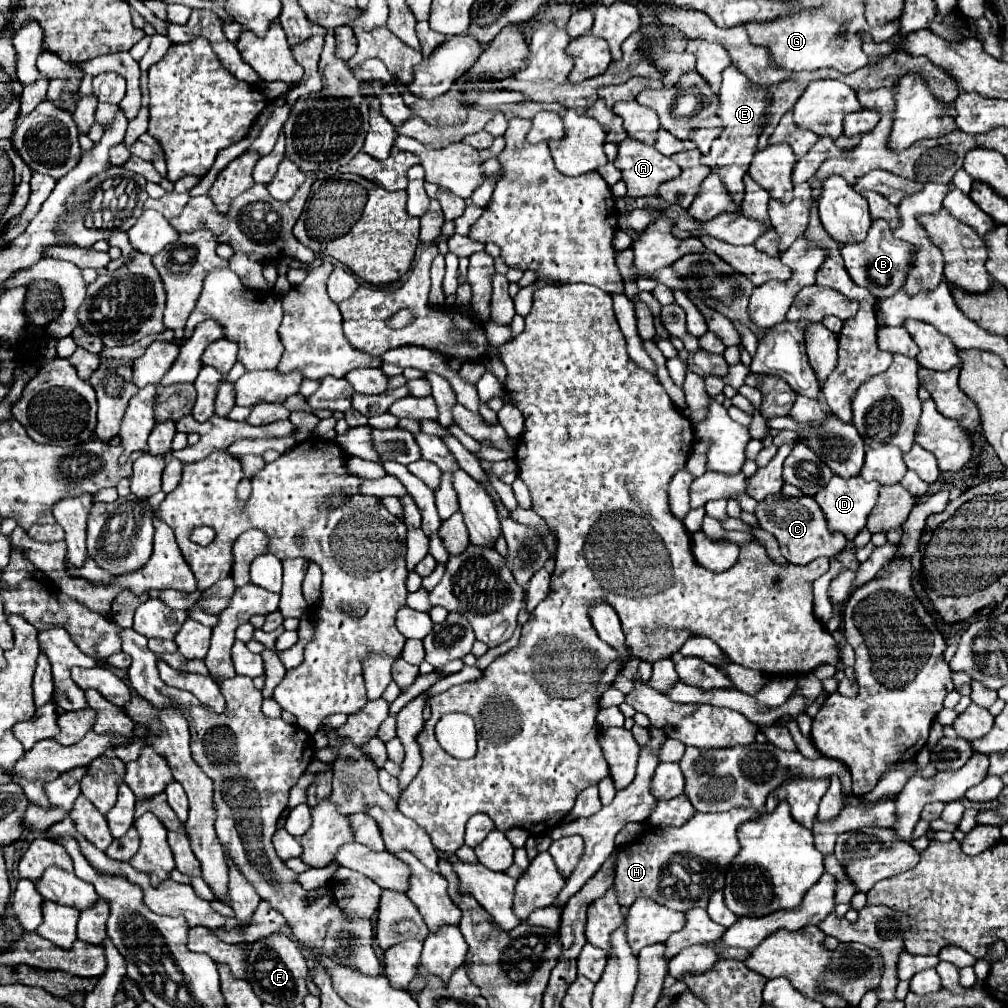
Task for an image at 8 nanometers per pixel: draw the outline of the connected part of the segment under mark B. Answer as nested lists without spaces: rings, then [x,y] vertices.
[[[874,220],[866,240],[856,244],[844,244],[840,252],[850,278],[858,286],[868,288],[876,298],[886,298],[894,294],[900,286],[904,286],[906,270],[910,268],[910,262],[914,258],[914,246],[910,246],[910,242],[894,238],[886,220]]]

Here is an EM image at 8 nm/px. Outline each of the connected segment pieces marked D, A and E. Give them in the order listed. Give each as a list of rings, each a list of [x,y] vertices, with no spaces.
[[[832,476],[832,480],[814,496],[814,500],[824,510],[830,530],[842,532],[848,540],[852,540],[864,526],[870,510],[876,506],[880,494],[880,482],[866,482],[862,476],[856,478],[840,478]]]
[[[626,138],[618,146],[614,166],[622,172],[622,180],[628,186],[628,196],[658,194],[660,182],[672,180],[680,174],[680,166],[672,158],[634,138]]]
[[[730,64],[722,72],[718,116],[722,120],[724,132],[718,136],[718,140],[712,142],[710,152],[706,156],[702,156],[702,164],[710,166],[712,172],[718,172],[722,176],[726,190],[730,190],[730,194],[736,202],[742,202],[742,196],[744,196],[742,176],[748,172],[748,166],[756,152],[758,136],[762,134],[762,130],[766,126],[768,108],[770,108],[770,94],[766,94],[766,90],[752,88],[752,82],[734,64]]]

